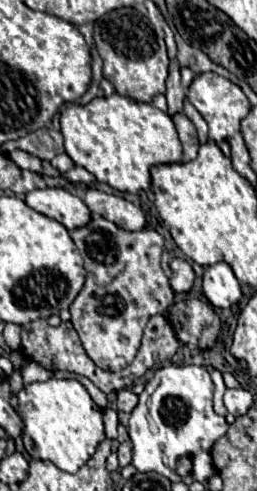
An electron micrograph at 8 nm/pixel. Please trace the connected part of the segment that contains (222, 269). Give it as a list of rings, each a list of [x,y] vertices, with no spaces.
[[[221,261],[205,267],[203,293],[213,307],[231,307],[241,299],[241,285],[233,269]]]

